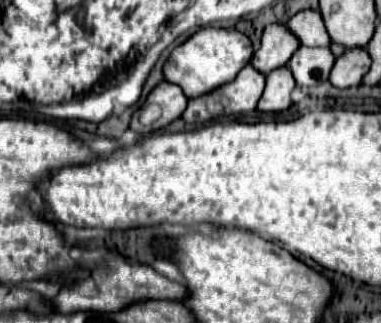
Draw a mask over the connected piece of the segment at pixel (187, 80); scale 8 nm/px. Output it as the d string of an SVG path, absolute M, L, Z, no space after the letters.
M202 28L184 44L172 50L170 58L164 64L164 78L166 82L178 84L188 98L202 96L226 82L232 82L236 74L250 62L252 54L252 42L242 32L224 28Z

